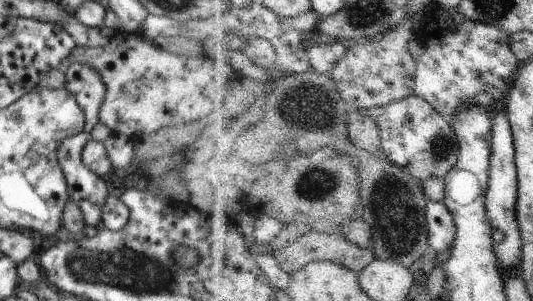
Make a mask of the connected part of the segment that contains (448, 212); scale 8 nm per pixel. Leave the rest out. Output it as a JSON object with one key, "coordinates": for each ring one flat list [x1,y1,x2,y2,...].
{"coordinates":[[432,197,428,204,430,246,438,254,445,254,456,245,458,226,452,210,442,198]]}

